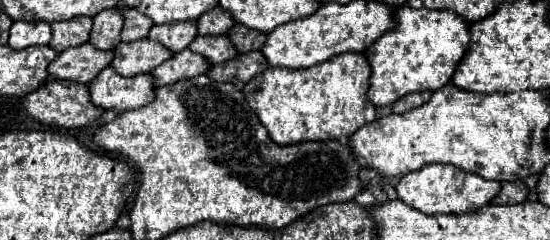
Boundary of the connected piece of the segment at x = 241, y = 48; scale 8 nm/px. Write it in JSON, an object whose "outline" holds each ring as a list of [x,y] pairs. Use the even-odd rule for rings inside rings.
{"outline":[[[236,23],[234,29],[230,29],[230,33],[226,33],[232,41],[232,45],[236,45],[238,53],[246,53],[246,51],[254,51],[254,49],[260,49],[266,41],[266,35],[260,33],[260,31],[252,31],[252,29],[246,29],[244,25]]]}

